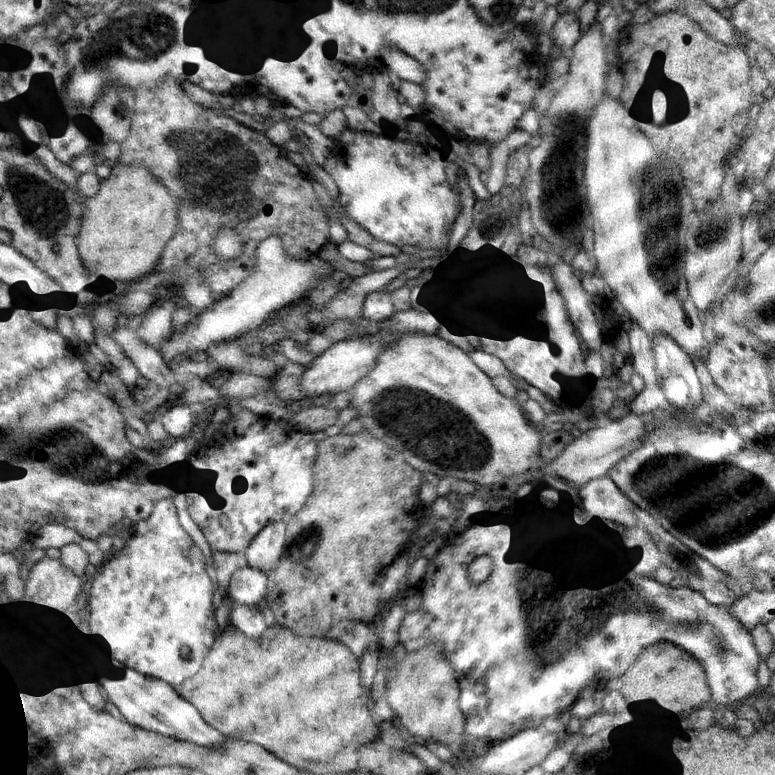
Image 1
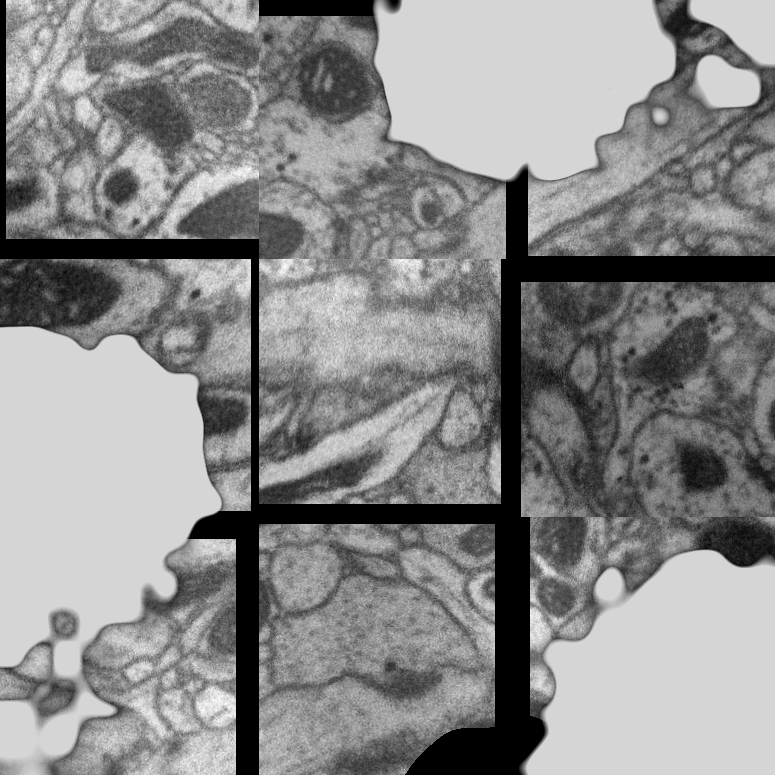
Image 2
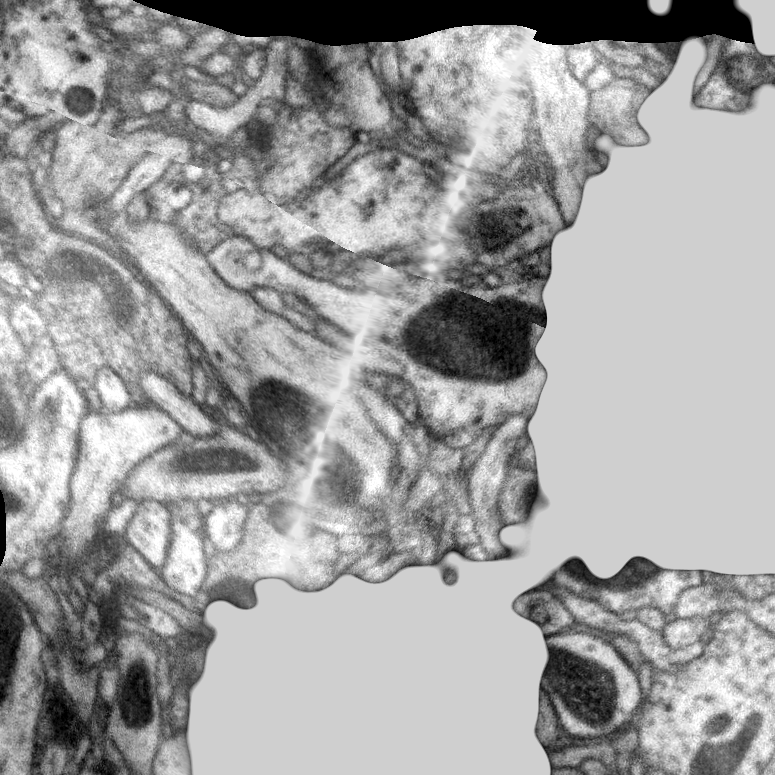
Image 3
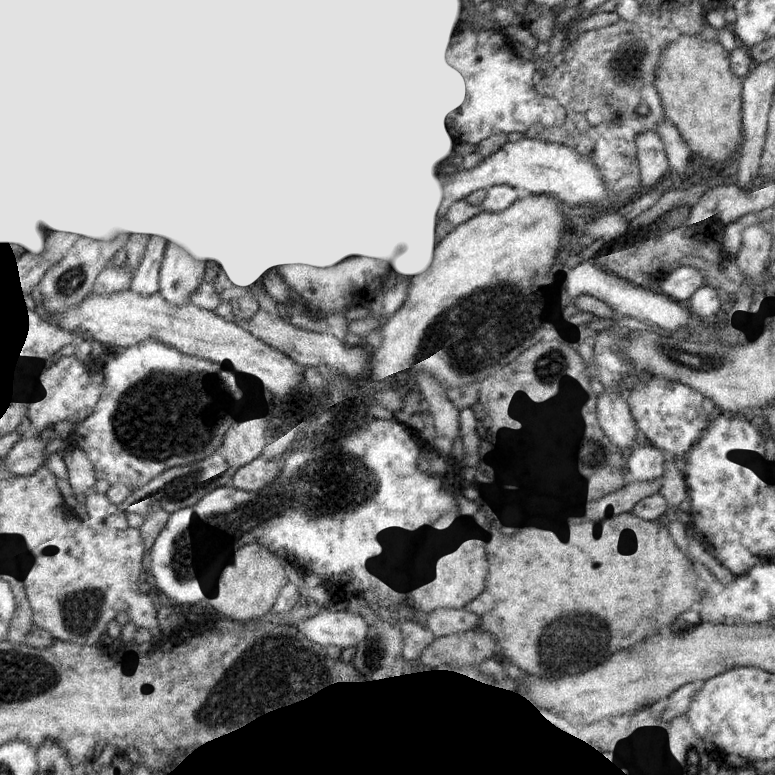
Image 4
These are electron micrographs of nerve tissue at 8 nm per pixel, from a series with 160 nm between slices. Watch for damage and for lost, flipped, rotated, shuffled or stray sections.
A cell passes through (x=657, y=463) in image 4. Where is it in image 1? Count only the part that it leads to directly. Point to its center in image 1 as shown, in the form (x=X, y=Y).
(x=248, y=587)

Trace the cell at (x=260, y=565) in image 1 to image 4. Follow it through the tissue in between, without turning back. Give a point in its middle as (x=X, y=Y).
(x=617, y=419)

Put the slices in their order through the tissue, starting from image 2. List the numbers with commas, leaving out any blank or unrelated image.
2, 3, 4, 1

